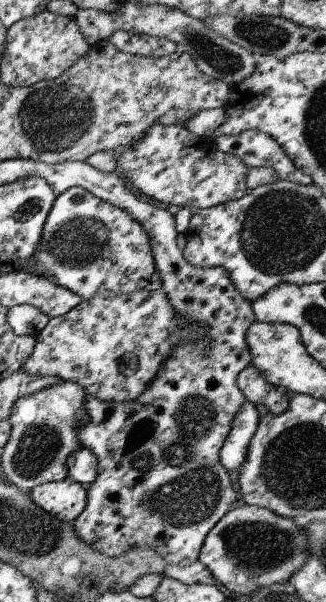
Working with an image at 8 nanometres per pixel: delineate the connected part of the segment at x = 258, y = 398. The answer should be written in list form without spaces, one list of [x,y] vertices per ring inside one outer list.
[[[251,364],[238,372],[236,385],[245,399],[254,406],[263,405],[271,414],[281,414],[287,408],[285,390],[267,383],[263,375]]]

